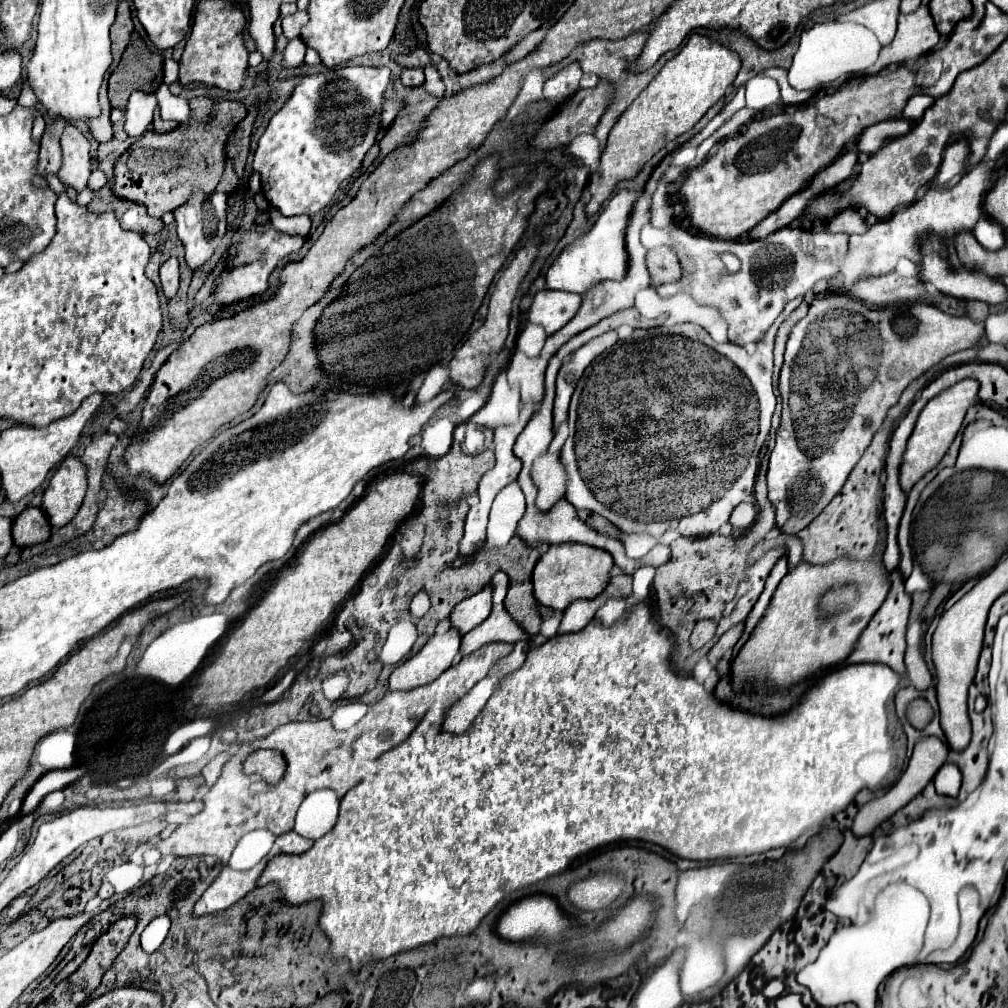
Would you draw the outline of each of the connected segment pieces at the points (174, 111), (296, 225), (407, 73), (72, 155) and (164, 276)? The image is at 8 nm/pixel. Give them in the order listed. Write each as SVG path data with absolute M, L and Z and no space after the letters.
M162 84L158 88L156 98L158 98L158 106L160 106L160 116L164 120L174 120L174 122L182 124L182 122L186 122L190 118L188 100L184 96L170 94L170 90L168 90L166 84Z
M270 208L270 218L272 218L272 226L288 232L288 234L300 234L300 236L308 236L310 228L312 228L312 218L310 216L282 216L276 208Z
M406 68L402 72L402 84L404 86L410 86L410 88L416 88L416 86L422 86L424 84L424 70L422 68Z
M66 124L60 144L64 162L58 172L58 178L66 186L72 186L76 192L80 192L90 178L90 142L76 126Z
M172 256L168 258L162 266L160 266L160 280L162 280L162 288L164 288L164 296L172 298L178 292L178 258Z

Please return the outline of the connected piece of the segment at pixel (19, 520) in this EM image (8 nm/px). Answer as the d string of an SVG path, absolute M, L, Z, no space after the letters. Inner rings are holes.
M28 506L24 512L20 512L12 524L12 538L14 538L14 544L20 548L48 540L50 524L44 512L36 506Z

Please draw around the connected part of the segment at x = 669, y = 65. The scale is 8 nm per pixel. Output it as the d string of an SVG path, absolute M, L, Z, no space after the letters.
M694 34L684 48L668 60L656 78L640 92L630 108L620 116L618 124L610 130L606 148L600 158L596 174L590 176L590 202L586 216L594 216L600 206L610 198L616 184L636 178L644 164L676 136L688 132L712 108L734 82L740 68L738 54L706 36Z

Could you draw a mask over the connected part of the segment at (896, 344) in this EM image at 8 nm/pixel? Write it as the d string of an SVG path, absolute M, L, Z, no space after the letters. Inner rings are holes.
M828 294L824 298L816 298L808 316L792 328L786 344L784 366L780 370L778 388L782 396L782 420L776 432L776 446L770 454L768 468L768 500L776 510L776 526L786 534L796 534L806 528L812 518L816 518L840 492L858 458L868 448L876 430L882 426L886 412L898 402L904 388L926 370L936 366L942 358L976 346L982 336L982 322L974 322L968 314L946 314L932 304L868 308L864 302L848 294ZM864 334L878 334L882 350L876 378L872 384L860 390L856 402L856 396L846 396L846 354L862 350L860 346L864 346Z

